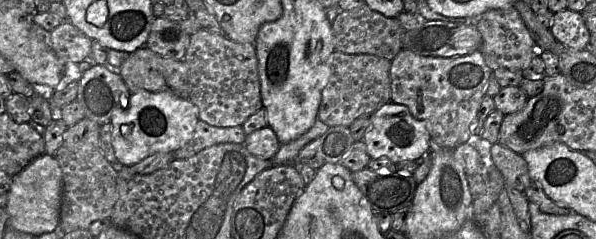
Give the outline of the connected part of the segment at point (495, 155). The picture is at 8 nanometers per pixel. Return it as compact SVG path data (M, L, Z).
M498 142L491 146L493 165L502 174L505 184L525 192L532 180L528 172L528 165L522 154L506 148Z

